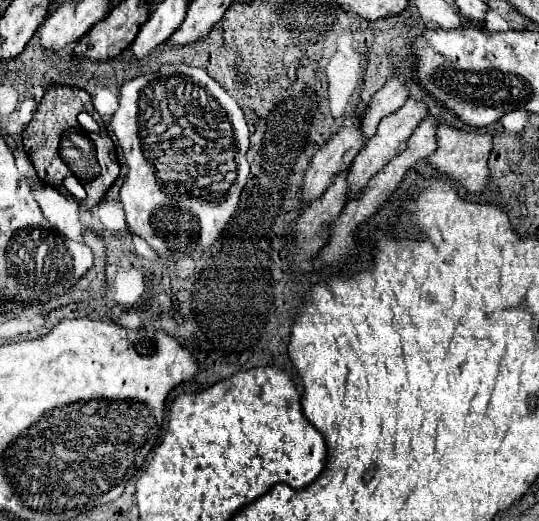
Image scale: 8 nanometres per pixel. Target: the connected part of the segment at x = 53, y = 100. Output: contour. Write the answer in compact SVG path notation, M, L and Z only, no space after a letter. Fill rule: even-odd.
M50 87L44 95L44 99L40 101L38 111L34 113L34 119L30 121L30 125L24 129L22 139L24 139L24 149L36 169L36 175L42 183L58 187L62 177L66 175L74 175L78 181L86 171L94 171L96 169L96 153L94 157L90 157L90 163L80 163L80 147L74 143L72 135L76 131L80 131L78 119L76 115L84 111L82 99L78 97L78 89L72 87ZM50 175L60 175L60 179L54 179Z

